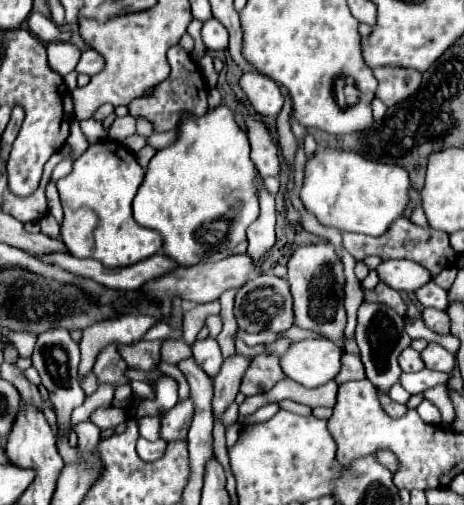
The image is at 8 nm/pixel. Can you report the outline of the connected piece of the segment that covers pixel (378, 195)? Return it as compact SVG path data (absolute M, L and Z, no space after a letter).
M346 150L316 152L306 162L300 198L322 224L346 232L382 236L410 204L410 176L402 166L366 160Z

